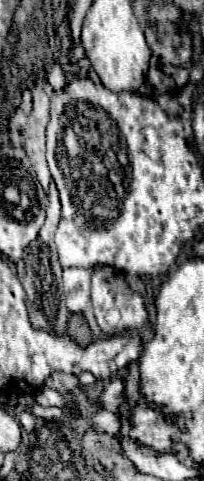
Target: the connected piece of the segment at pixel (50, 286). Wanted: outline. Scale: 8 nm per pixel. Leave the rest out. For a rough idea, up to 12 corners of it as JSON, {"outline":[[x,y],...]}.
{"outline":[[48,188],[46,222],[18,262],[36,330],[68,334],[54,232],[60,198]]}

